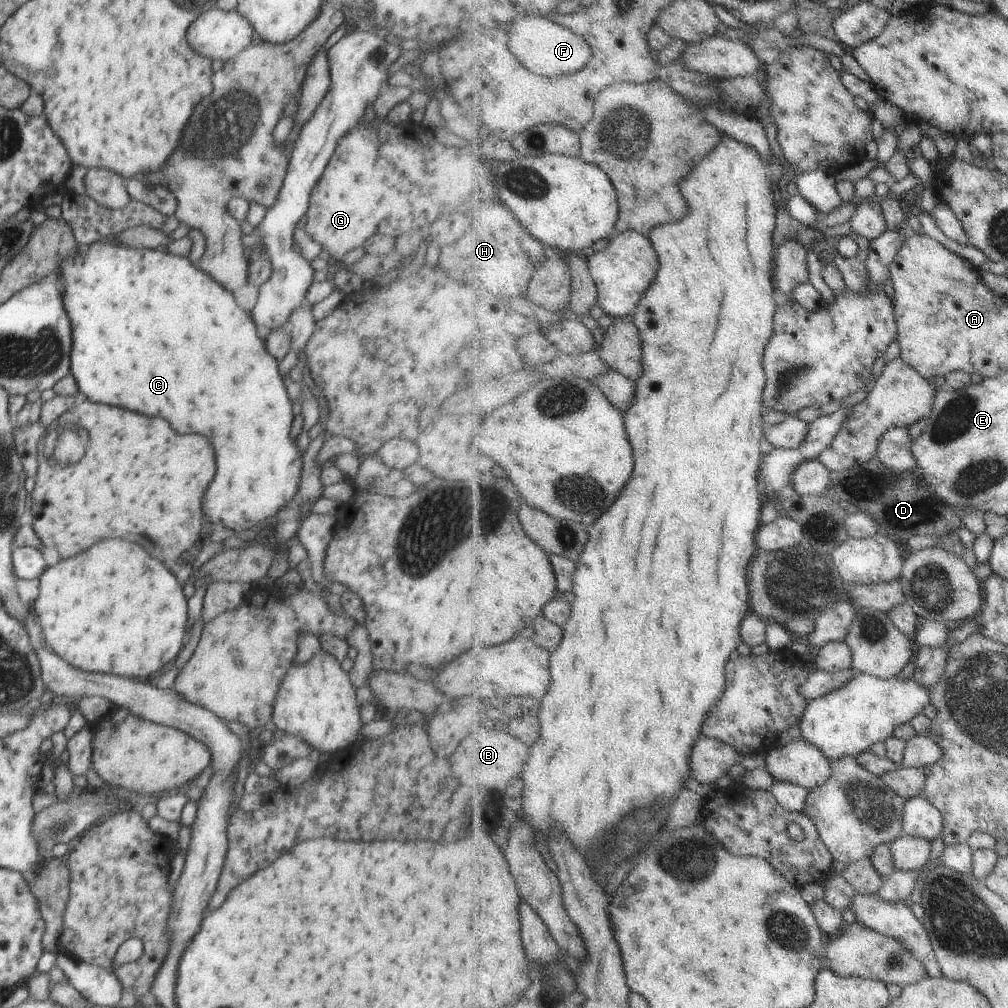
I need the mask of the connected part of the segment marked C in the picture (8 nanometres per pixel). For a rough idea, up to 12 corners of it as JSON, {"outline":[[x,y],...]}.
{"outline":[[188,257],[64,259],[89,401],[204,434],[202,508],[286,508],[303,455],[279,362]]}

